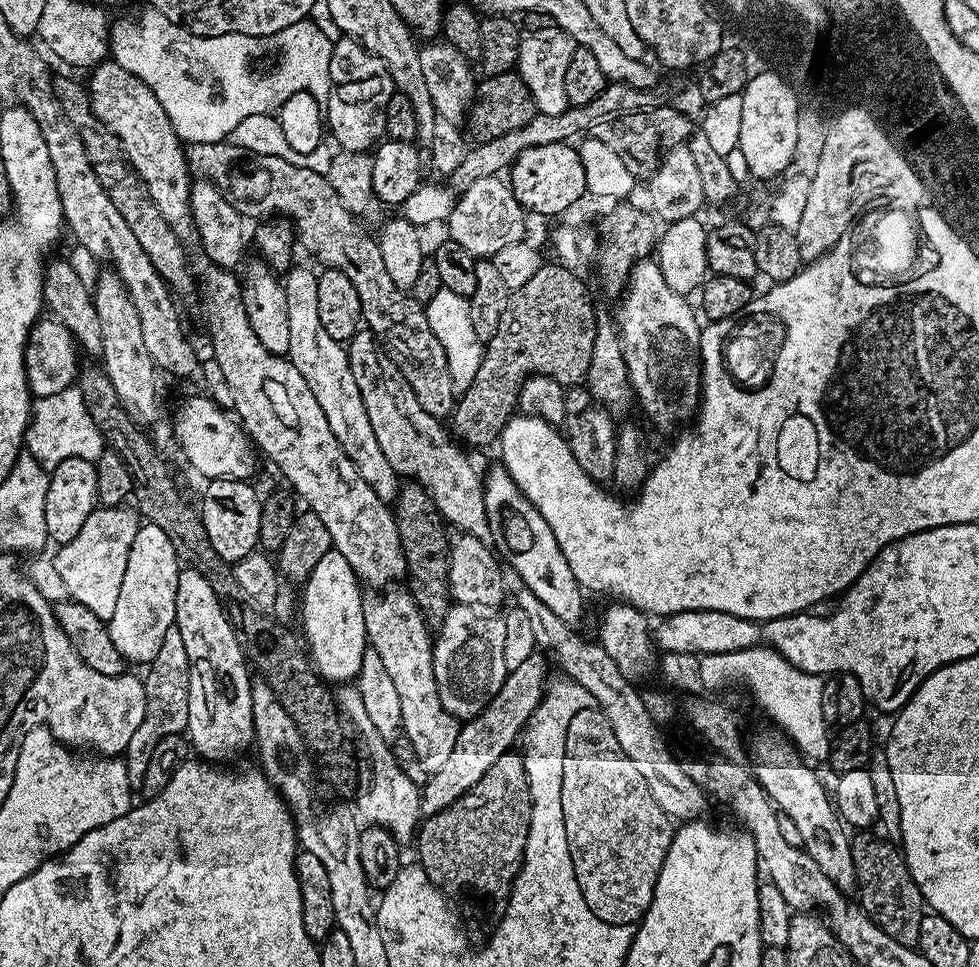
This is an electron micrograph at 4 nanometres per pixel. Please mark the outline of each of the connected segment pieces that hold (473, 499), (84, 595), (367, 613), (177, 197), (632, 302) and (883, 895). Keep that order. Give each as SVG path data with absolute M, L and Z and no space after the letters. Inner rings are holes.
M367 328L359 329L347 343L348 361L351 364L351 373L362 394L363 405L366 406L367 418L374 429L374 438L378 441L379 449L386 456L387 462L393 466L398 476L414 481L431 494L441 517L457 531L474 535L484 543L491 541L489 519L486 518L485 492L483 477L478 474L469 458L457 443L454 443L451 431L437 416L427 414L423 410L418 398L410 389L405 376L399 367L391 360L376 336Z
M121 506L92 509L90 518L82 522L78 538L59 545L54 552L58 575L62 578L63 591L73 600L77 600L86 610L90 610L98 619L108 621L114 614L118 602L118 590L122 590L122 578L125 577L126 562L130 557L130 546L134 536L142 525L141 517L135 507Z
M407 590L401 592L381 591L379 594L364 596L364 625L368 635L369 645L375 649L376 653L382 658L382 663L390 674L394 686L398 689L398 698L402 698L402 722L404 723L402 732L414 746L414 754L418 762L429 774L441 769L446 763L446 758L450 758L450 752L454 750L454 744L458 731L458 721L456 717L448 713L442 706L440 695L436 693L436 679L434 678L434 666L432 665L433 641L428 640L429 621L424 619L416 603L412 601L412 593Z
M100 62L95 65L92 77L86 80L86 91L89 100L92 101L92 113L116 135L118 142L124 151L124 157L132 164L132 169L140 175L140 181L146 186L154 206L158 206L158 214L166 218L177 239L187 242L196 236L196 224L192 221L192 207L190 206L190 190L192 189L193 177L188 170L188 159L184 157L185 145L182 143L176 131L172 129L170 118L166 110L162 110L162 102L134 74L122 70L115 62Z
M641 258L632 265L632 275L626 281L628 297L616 312L615 327L620 337L620 349L626 362L628 383L638 404L660 428L672 428L676 423L691 419L699 407L702 391L703 364L700 361L701 321L696 321L692 308L685 297L678 295L662 278L659 264L652 258Z
M864 830L851 837L852 857L854 858L854 870L856 871L855 891L860 892L858 903L866 915L876 923L890 938L909 946L920 943L920 931L922 930L922 918L926 915L924 895L918 890L914 878L904 861L904 853L893 841L886 840L882 836Z

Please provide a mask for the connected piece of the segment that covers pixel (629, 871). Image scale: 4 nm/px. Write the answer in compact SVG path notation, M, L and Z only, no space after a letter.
M596 706L579 711L571 719L569 730L566 733L562 775L562 822L566 822L566 838L570 846L570 858L574 862L574 874L578 878L578 886L582 890L582 898L586 898L586 906L590 906L590 910L594 910L594 914L598 918L602 918L602 922L606 922L607 924L635 925L637 922L643 920L644 913L648 911L648 907L652 901L654 886L658 882L658 874L662 870L662 862L666 862L666 854L672 841L674 824L670 817L663 812L663 808L655 802L645 779L638 774L637 767L627 757L627 754L617 747L615 734L606 723L605 715Z

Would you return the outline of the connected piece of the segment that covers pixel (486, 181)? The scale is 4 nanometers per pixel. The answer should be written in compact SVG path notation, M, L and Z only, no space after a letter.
M499 175L483 176L459 193L455 207L446 221L447 235L458 246L466 246L470 254L477 258L491 258L506 246L525 239L524 216L526 210L517 202L507 183L500 181Z

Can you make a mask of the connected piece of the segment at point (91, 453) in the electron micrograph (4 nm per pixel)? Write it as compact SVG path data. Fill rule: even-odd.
M76 386L62 390L62 394L41 396L33 403L24 443L26 452L47 470L56 468L58 462L66 462L66 458L86 458L95 462L106 450L104 434L94 424L94 418L90 416L90 410L86 410L86 402Z

